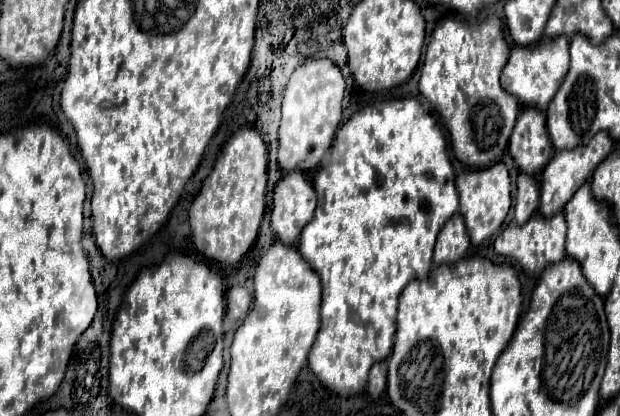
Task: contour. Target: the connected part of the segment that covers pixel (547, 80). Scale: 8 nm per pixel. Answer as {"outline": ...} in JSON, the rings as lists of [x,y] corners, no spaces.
{"outline":[[[562,35],[556,39],[542,39],[532,47],[512,47],[510,59],[500,75],[502,87],[512,93],[522,103],[522,107],[534,107],[544,111],[556,95],[560,81],[564,81],[568,73],[568,45],[568,37]]]}

